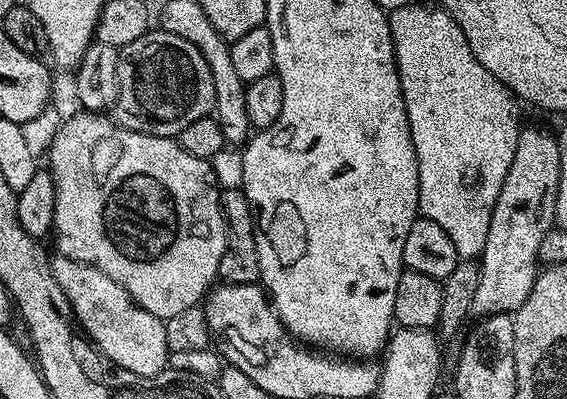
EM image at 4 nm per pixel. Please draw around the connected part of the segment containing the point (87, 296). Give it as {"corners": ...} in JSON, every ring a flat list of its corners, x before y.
{"corners":[[59,260,54,263,55,280,67,294,71,314,80,331,111,362,141,376,153,376,168,369,164,319,145,312,115,280,89,264]]}

